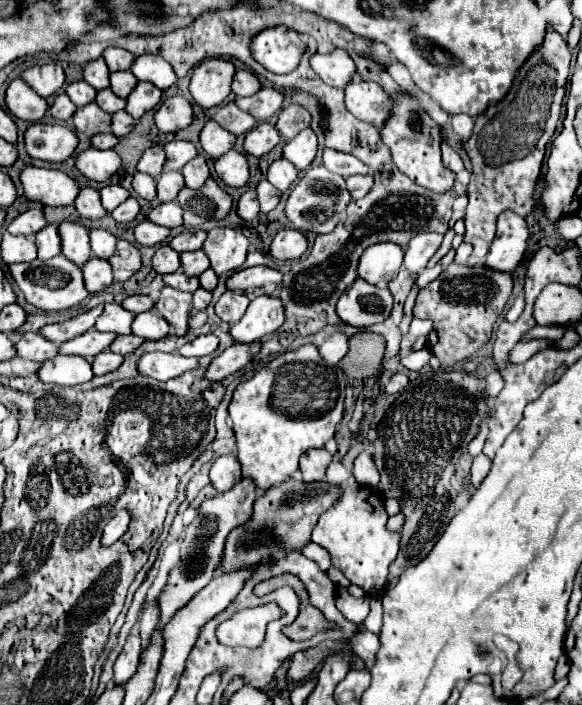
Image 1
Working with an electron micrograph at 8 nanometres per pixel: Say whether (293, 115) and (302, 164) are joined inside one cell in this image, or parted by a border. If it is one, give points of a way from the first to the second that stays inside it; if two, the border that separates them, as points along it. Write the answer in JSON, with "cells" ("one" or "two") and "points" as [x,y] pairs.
{"cells":"two","points":[[286,141],[291,140],[293,137],[296,137],[298,135],[298,132],[301,132],[302,130],[304,130],[304,128],[311,127]]}

